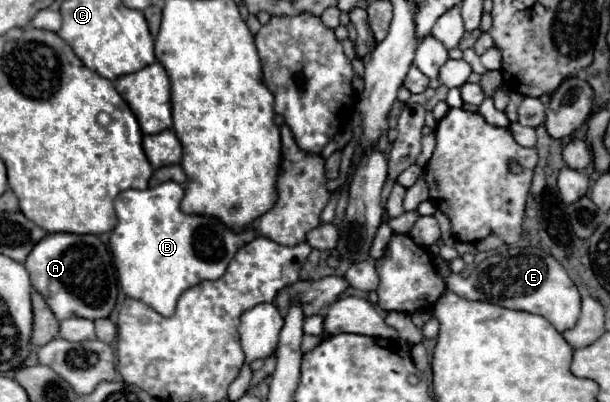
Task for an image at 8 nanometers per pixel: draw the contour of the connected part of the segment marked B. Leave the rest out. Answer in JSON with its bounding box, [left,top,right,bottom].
[110,182,258,316]

